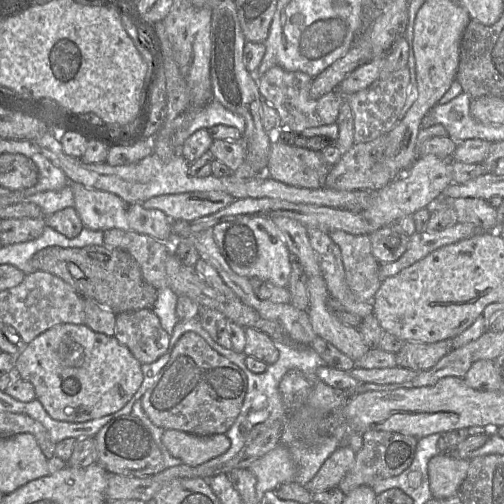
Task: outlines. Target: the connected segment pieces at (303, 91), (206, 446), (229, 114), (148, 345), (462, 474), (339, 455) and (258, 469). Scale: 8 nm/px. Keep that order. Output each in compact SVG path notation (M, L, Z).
M279 66L270 68L257 77L259 92L263 100L274 107L279 115L278 133L301 134L304 130L336 123L339 110L346 97L333 90L318 99L310 96L313 78L303 72L291 72Z
M165 430L162 443L170 454L189 466L198 466L224 454L231 445L225 434L197 436L179 430Z
M211 100L200 110L187 110L173 122L172 144L180 149L184 142L196 131L209 129L216 125L235 127L244 133L246 122L244 118L225 108L219 101Z
M146 308L116 314L114 337L126 346L141 364L150 364L165 354L171 335L164 330L154 311Z
M441 452L428 462L429 486L432 497L446 499L454 496L467 476L470 460Z
M342 444L325 460L305 487L311 493L338 487L342 478L353 466L355 458L356 453L352 448Z
M283 444L254 461L248 468L256 478L256 493L260 500L269 490L275 490L280 484L293 481L296 464L290 450Z

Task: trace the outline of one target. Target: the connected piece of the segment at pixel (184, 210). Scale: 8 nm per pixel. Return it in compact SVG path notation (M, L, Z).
M222 191L191 192L156 196L142 203L146 209L157 209L172 221L194 221L213 215L229 206L235 199Z

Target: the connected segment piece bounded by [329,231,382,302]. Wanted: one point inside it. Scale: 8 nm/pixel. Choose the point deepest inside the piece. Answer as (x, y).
(361, 268)

